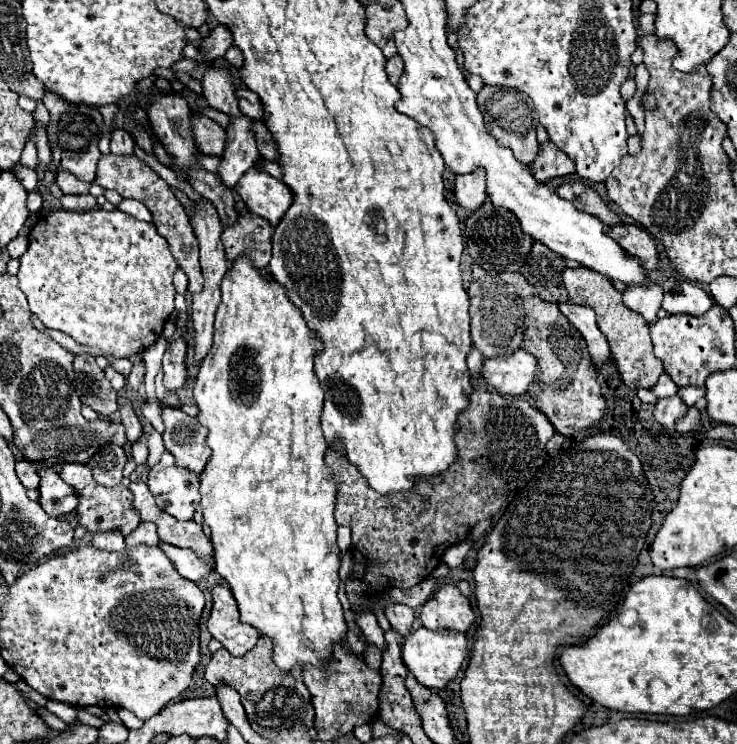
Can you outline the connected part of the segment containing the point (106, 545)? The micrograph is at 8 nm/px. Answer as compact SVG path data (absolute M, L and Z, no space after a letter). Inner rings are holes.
M108 531L108 533L96 533L92 543L98 549L106 549L106 551L122 551L124 545L124 535L120 535L120 531Z

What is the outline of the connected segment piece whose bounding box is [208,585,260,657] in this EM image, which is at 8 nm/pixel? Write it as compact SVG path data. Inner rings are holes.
M216 585L212 589L212 599L214 605L212 605L212 615L208 619L210 635L218 639L224 645L224 649L228 649L234 657L242 657L260 639L258 629L240 621L238 607L230 587Z

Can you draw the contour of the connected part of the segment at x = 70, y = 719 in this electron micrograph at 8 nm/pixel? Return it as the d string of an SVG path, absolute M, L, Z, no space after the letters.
M48 701L46 709L48 709L52 715L56 715L58 719L62 719L66 725L70 725L70 723L80 723L80 719L78 719L78 711L76 711L74 705L60 703L60 701Z

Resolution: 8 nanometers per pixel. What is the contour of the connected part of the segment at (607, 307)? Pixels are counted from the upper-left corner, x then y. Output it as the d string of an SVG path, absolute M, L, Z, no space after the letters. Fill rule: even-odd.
M586 267L564 269L562 283L564 283L572 303L588 305L596 311L598 327L610 345L612 361L614 361L624 385L630 389L640 389L640 387L652 389L664 369L662 369L660 359L656 359L656 355L652 351L652 341L650 341L650 331L648 331L646 319L640 317L638 313L632 313L628 307L624 307L622 293L616 291L614 285L608 279L604 279L604 275L596 275L596 271L588 271Z

